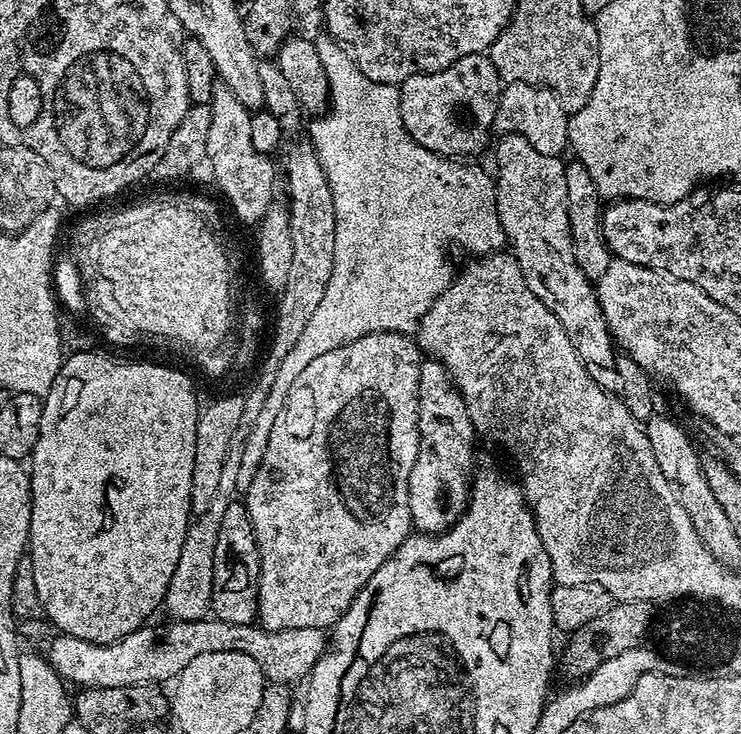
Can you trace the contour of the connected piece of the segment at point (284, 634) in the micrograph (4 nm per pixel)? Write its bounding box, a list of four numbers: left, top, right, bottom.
[220,620,327,686]

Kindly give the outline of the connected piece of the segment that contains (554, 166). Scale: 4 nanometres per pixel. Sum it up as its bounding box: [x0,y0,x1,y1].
[494,134,617,386]

